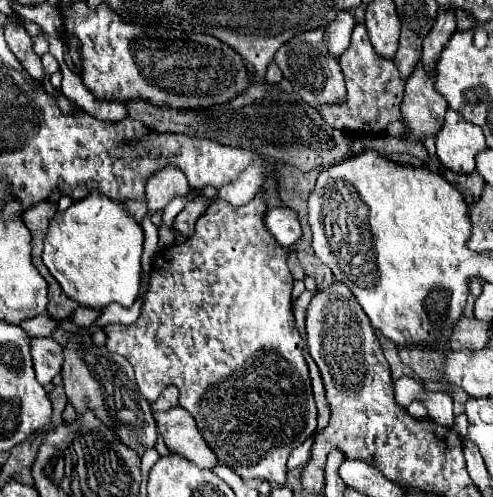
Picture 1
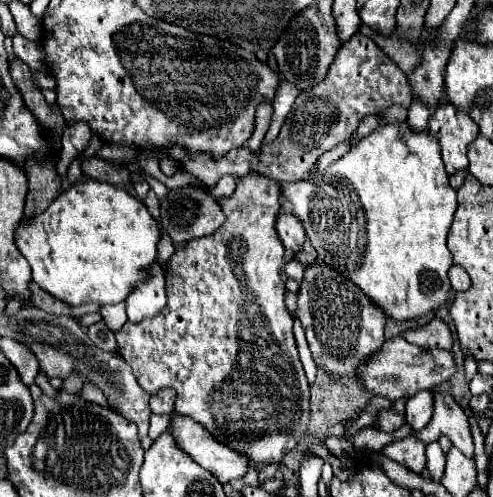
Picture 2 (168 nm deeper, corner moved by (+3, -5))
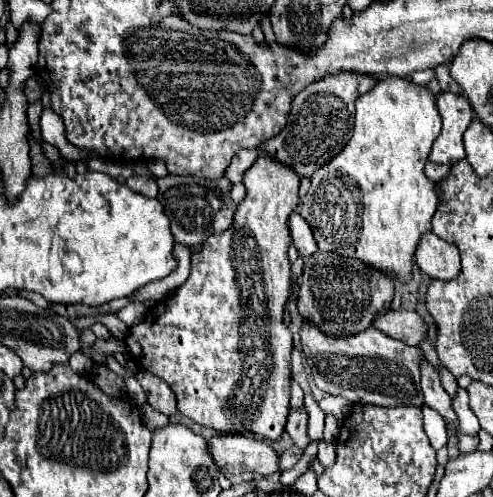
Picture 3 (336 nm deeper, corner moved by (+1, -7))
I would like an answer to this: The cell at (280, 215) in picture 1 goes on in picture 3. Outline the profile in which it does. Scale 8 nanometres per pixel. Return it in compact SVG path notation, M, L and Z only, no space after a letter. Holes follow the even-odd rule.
M294 211L288 219L288 227L290 227L290 235L292 235L292 243L294 247L298 249L298 253L302 257L308 257L312 255L318 247L316 247L316 241L312 237L312 231L308 227L308 223L302 219L302 215L298 211Z

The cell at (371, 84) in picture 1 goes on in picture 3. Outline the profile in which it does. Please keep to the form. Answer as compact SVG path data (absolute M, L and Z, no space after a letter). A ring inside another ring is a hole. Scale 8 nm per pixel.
M338 71L334 75L326 75L326 79L310 83L294 97L286 127L260 147L262 155L274 157L278 163L292 167L300 177L310 177L336 157L350 141L354 129L354 101L376 83L378 79L374 75L358 75L352 71Z

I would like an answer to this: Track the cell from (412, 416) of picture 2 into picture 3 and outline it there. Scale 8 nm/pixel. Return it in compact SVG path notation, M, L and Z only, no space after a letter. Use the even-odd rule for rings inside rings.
M422 405L422 413L424 413L424 431L426 431L432 447L444 447L446 445L444 419L434 409L430 409L428 405Z

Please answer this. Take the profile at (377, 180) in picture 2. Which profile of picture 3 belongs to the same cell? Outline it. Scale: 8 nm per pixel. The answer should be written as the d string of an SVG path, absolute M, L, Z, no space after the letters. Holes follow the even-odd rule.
M400 77L380 79L380 83L372 91L368 91L368 93L364 93L364 95L360 95L356 99L356 125L354 125L352 139L346 143L346 147L330 163L326 163L324 167L320 167L312 175L312 185L310 185L308 193L306 193L306 197L302 199L302 203L300 203L300 215L308 221L308 225L310 225L312 233L314 233L314 239L316 239L320 251L334 251L338 255L360 259L362 263L374 267L376 271L382 271L384 275L390 275L396 281L400 279L402 283L408 283L412 279L412 265L414 265L418 241L422 239L424 233L432 231L432 217L438 211L440 201L442 201L440 193L438 193L438 185L432 179L426 179L426 175L424 175L424 165L428 163L430 147L432 147L434 139L438 137L440 127L442 127L442 121L440 121L440 115L438 115L438 109L436 109L436 101L434 101L432 93L426 87L414 85L414 83L406 81L406 79L400 79Z

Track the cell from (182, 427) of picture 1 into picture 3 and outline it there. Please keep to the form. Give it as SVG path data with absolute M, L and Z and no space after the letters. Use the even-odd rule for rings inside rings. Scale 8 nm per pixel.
M212 435L208 451L222 473L240 475L244 471L264 477L278 471L278 455L270 443L244 435Z

